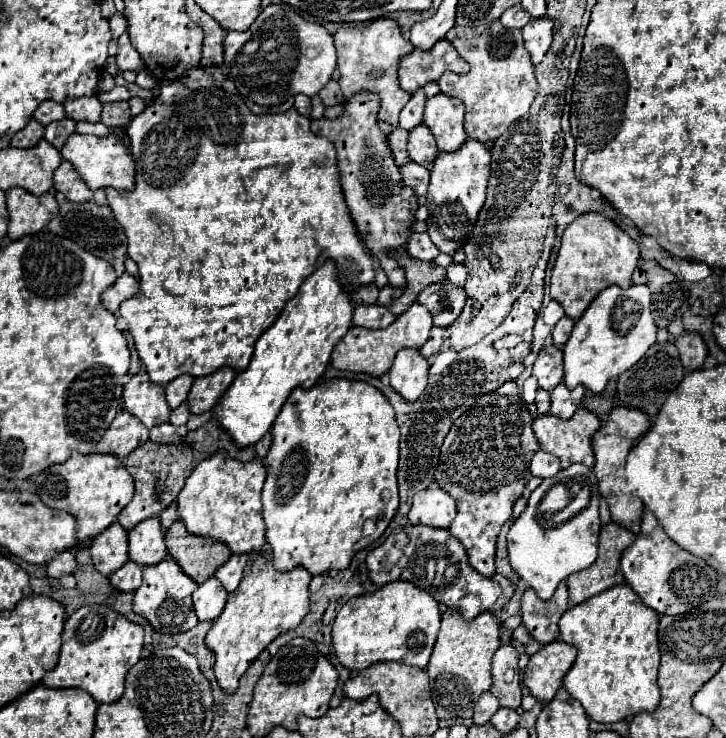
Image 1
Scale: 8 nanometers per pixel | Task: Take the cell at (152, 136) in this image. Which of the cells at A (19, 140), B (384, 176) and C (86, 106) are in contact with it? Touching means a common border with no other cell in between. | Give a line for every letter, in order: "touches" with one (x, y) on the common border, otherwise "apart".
A: apart
B: touches (338, 176)
C: apart

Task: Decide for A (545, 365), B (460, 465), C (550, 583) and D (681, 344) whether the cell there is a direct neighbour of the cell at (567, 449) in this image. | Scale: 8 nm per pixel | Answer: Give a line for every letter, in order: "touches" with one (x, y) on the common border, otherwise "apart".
A: apart
B: touches (534, 435)
C: touches (577, 463)
D: apart

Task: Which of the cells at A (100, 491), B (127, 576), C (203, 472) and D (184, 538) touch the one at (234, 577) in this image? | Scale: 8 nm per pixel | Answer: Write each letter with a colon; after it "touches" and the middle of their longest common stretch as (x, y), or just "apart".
A: apart
B: apart
C: touches (241, 553)
D: touches (222, 564)

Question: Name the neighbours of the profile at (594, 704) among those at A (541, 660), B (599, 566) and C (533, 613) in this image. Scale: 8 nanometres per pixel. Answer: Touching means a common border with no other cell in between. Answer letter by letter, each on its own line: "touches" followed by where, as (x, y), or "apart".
A: touches (573, 661)
B: touches (597, 594)
C: touches (558, 622)

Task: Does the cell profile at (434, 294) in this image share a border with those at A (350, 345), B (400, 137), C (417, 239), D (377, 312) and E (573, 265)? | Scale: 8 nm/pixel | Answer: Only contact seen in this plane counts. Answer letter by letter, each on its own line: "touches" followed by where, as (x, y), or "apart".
A: touches (427, 310)
B: apart
C: apart
D: apart
E: apart

